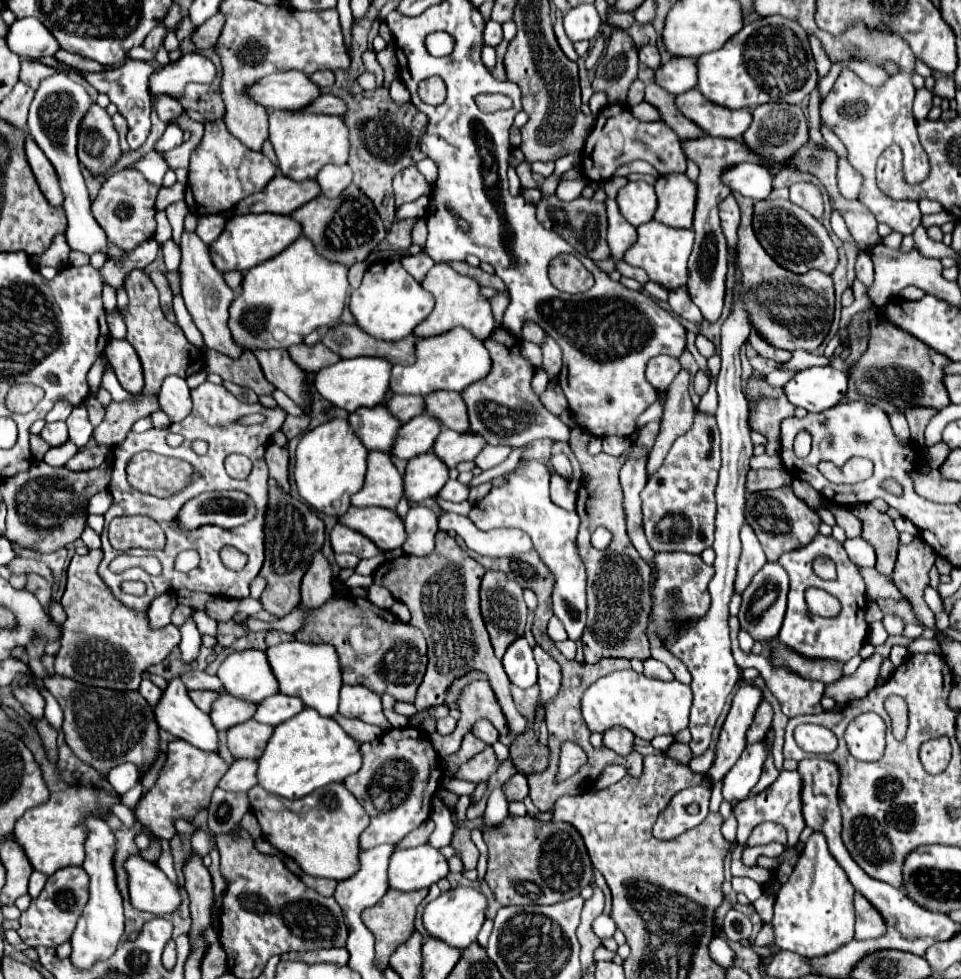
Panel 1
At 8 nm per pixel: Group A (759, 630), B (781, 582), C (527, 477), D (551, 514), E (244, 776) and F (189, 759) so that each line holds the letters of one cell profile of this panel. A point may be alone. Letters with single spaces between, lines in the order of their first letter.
A B
C D
E
F

